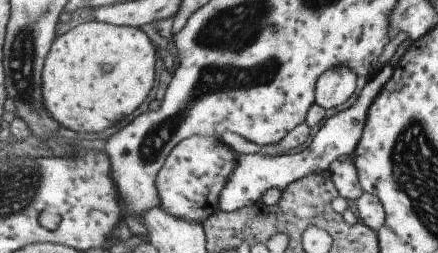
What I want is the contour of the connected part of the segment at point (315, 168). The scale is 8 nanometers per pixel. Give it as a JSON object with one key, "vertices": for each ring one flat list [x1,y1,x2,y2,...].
{"vertices":[[386,63,384,67,368,78,361,89,357,100,348,108,330,116,317,131,311,144,297,154,279,156,258,154,240,154,239,163,232,173,220,196,220,211,235,212,246,206,260,202,262,195,275,187,284,191,290,184,302,180,303,177,327,172,338,157,353,156,363,139,363,131,367,124,367,115,371,111,374,100,383,92,384,86,392,79,395,67]]}

